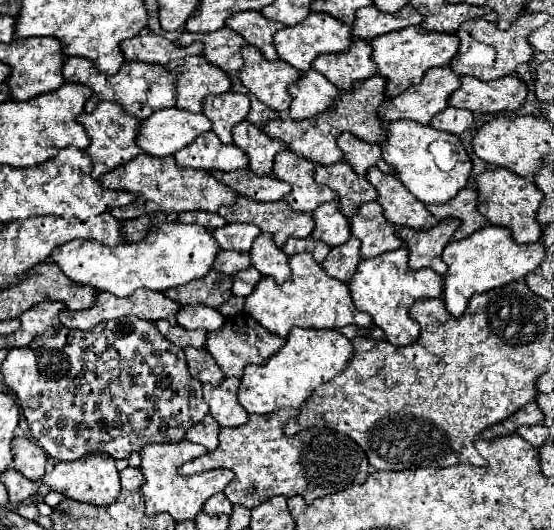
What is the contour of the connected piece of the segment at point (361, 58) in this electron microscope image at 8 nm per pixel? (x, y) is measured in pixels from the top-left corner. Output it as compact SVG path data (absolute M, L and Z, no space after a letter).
M354 40L346 52L320 54L312 68L324 74L336 88L350 88L356 80L366 80L376 74L372 64L372 46L366 40Z

